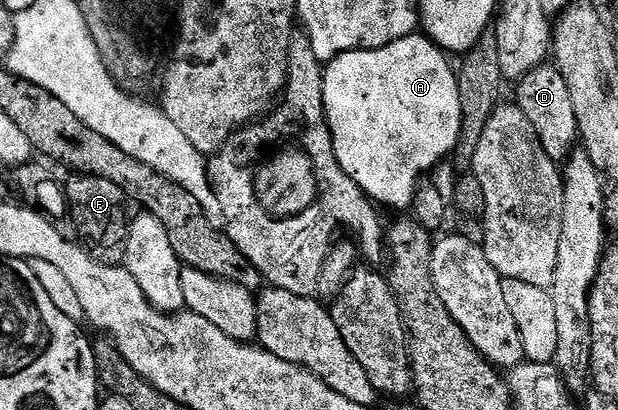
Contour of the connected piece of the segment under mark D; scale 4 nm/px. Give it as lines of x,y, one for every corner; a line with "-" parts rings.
544,62
540,67
534,68
526,77
522,77
516,84
515,106
530,117
530,125
534,125
534,133
538,133
538,141
542,149
551,159
564,161
568,158
570,152
577,146
580,130
578,129
578,117
574,117
574,104
570,97
570,88
566,86
566,77
551,62

